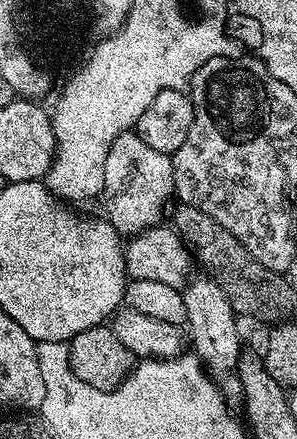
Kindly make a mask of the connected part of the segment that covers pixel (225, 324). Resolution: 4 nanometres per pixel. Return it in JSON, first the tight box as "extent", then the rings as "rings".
{"extent":[183,278,244,405],"rings":[[[213,278],[194,280],[183,289],[186,302],[186,332],[190,337],[191,347],[192,344],[196,347],[193,348],[195,355],[199,356],[200,363],[208,371],[208,376],[218,386],[224,399],[229,405],[239,405],[244,398],[244,387],[238,371],[238,361],[242,351],[240,328],[236,325],[238,315],[231,308],[230,300],[218,281]]]}

